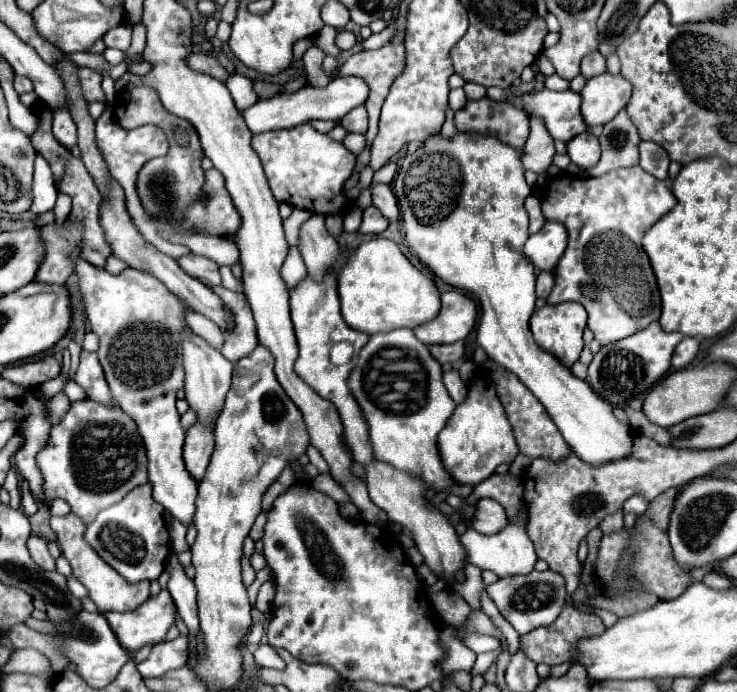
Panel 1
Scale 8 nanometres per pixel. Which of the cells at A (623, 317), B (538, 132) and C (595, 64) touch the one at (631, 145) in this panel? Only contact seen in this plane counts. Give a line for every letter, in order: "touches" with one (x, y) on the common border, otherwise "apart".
A: touches (612, 170)
B: apart
C: apart

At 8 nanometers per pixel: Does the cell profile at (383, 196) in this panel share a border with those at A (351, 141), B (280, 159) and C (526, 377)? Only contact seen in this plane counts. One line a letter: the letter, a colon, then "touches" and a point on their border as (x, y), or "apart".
A: apart
B: apart
C: touches (396, 201)

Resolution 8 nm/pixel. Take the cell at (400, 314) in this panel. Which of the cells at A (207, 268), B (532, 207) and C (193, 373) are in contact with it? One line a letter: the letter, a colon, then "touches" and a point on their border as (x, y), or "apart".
A: apart
B: apart
C: apart

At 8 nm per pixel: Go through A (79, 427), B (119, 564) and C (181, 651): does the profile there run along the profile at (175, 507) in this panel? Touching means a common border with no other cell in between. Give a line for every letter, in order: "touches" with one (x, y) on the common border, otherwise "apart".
A: touches (140, 437)
B: touches (154, 498)
C: apart

